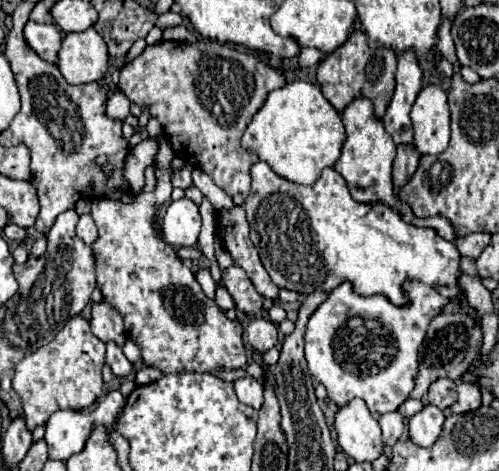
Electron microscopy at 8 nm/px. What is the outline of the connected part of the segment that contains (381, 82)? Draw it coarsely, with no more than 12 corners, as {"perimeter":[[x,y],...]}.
{"perimeter":[[362,32],[328,54],[316,80],[342,114],[368,98],[380,120],[394,94],[396,54]]}

